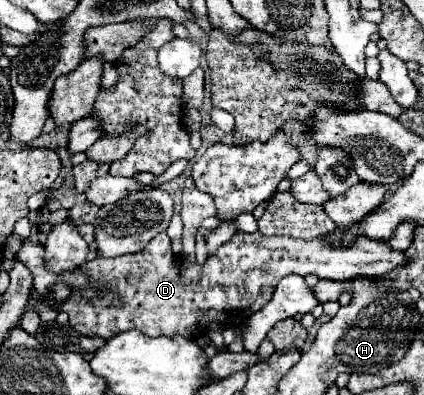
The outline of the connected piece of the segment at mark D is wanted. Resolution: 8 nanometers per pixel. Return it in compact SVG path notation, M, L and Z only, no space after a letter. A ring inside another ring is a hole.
M166 232L158 234L142 252L134 256L118 256L118 258L94 258L74 272L56 276L46 270L44 258L36 256L36 252L44 252L44 244L40 242L22 242L16 258L26 264L34 274L34 290L46 296L50 284L54 280L70 282L76 292L82 294L86 280L106 280L110 286L102 298L94 298L88 302L72 300L70 304L62 304L56 310L62 310L70 316L70 326L86 336L112 338L124 330L136 328L148 336L186 336L196 338L208 326L208 322L218 322L222 326L242 326L246 320L258 312L272 296L276 284L288 276L308 276L314 274L322 280L354 280L354 278L378 278L386 272L404 266L408 260L402 252L392 250L386 242L374 240L358 240L354 248L326 248L326 244L318 244L314 240L300 240L292 236L272 236L266 238L260 232L244 234L236 232L226 246L220 248L218 254L210 256L202 266L188 264L182 258L174 258L172 244ZM134 284L136 294L132 298L122 298L122 290Z

